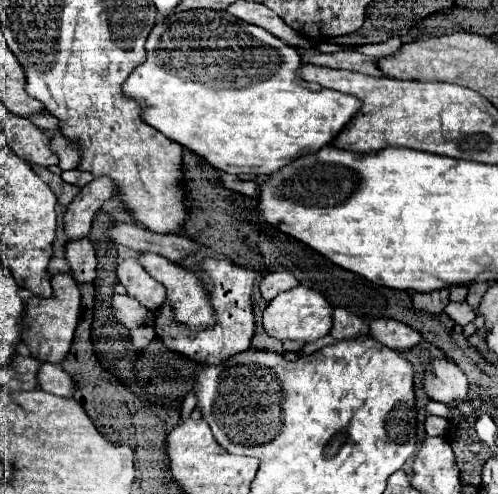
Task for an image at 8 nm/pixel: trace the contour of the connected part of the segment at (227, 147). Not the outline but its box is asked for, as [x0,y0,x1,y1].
[122,10,360,174]

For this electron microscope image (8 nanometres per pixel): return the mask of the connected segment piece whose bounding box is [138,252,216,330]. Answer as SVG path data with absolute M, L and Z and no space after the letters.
M142 252L138 256L138 260L144 266L144 270L166 288L166 302L172 306L174 320L178 324L184 324L184 326L194 328L194 330L212 328L212 324L216 324L216 314L214 314L214 308L212 308L212 304L208 300L208 290L204 288L202 280L196 274L188 272L180 264L174 264L168 258L154 252Z

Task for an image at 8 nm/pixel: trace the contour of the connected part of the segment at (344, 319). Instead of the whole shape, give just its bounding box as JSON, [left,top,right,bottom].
[330,308,368,340]

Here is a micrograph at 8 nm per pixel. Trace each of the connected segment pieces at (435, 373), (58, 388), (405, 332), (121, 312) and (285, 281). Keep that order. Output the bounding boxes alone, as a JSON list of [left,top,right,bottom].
[[422,358,468,404],[36,364,74,396],[370,318,422,350],[112,294,150,328],[260,272,298,300]]

